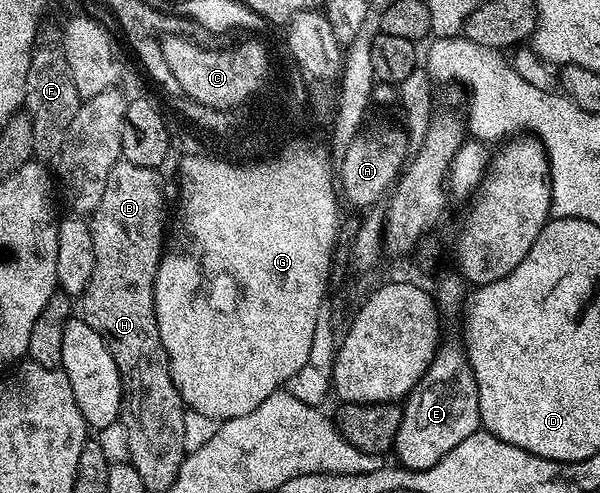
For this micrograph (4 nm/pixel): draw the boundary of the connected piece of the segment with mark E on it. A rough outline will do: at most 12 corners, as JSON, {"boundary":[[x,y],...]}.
{"boundary":[[441,344],[403,402],[394,454],[429,469],[478,432],[468,354]]}

